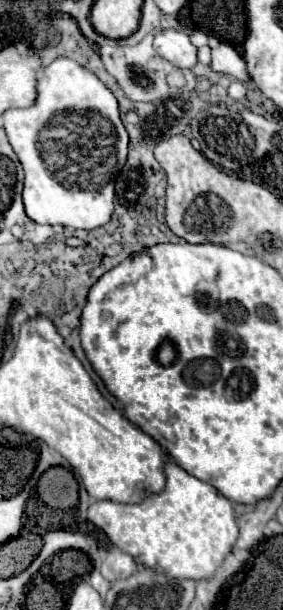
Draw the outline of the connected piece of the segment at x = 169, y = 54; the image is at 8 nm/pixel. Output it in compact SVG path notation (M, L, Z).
M176 29L158 31L154 37L154 49L160 57L182 69L192 69L198 61L196 47L190 43L190 37Z

